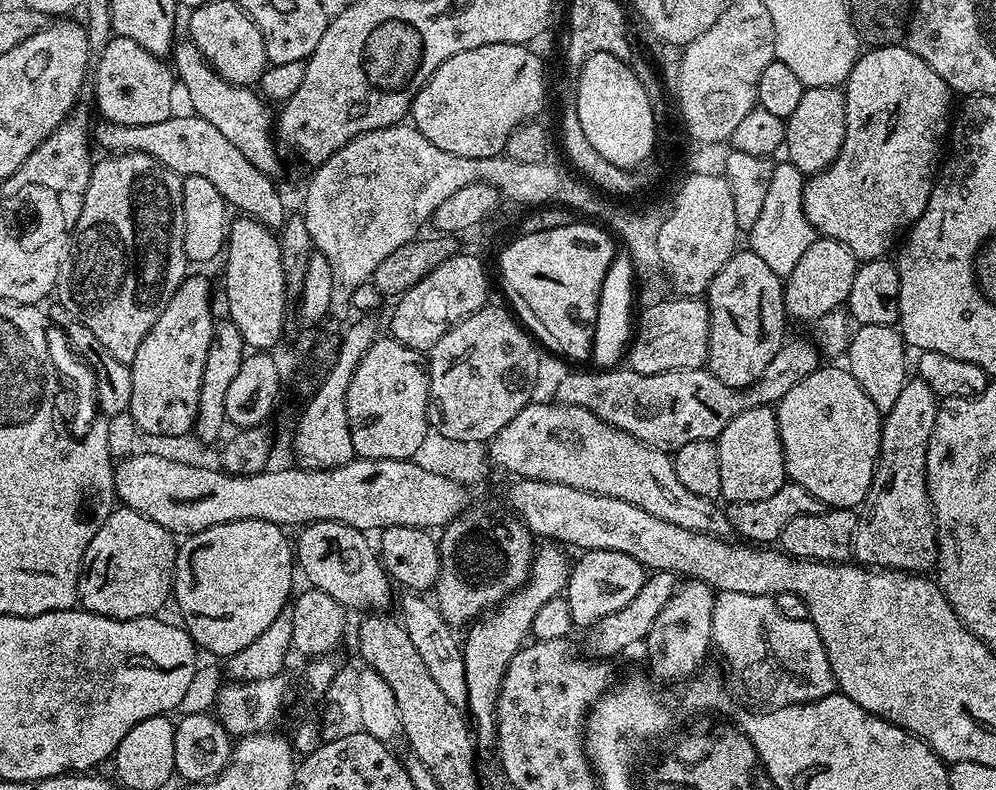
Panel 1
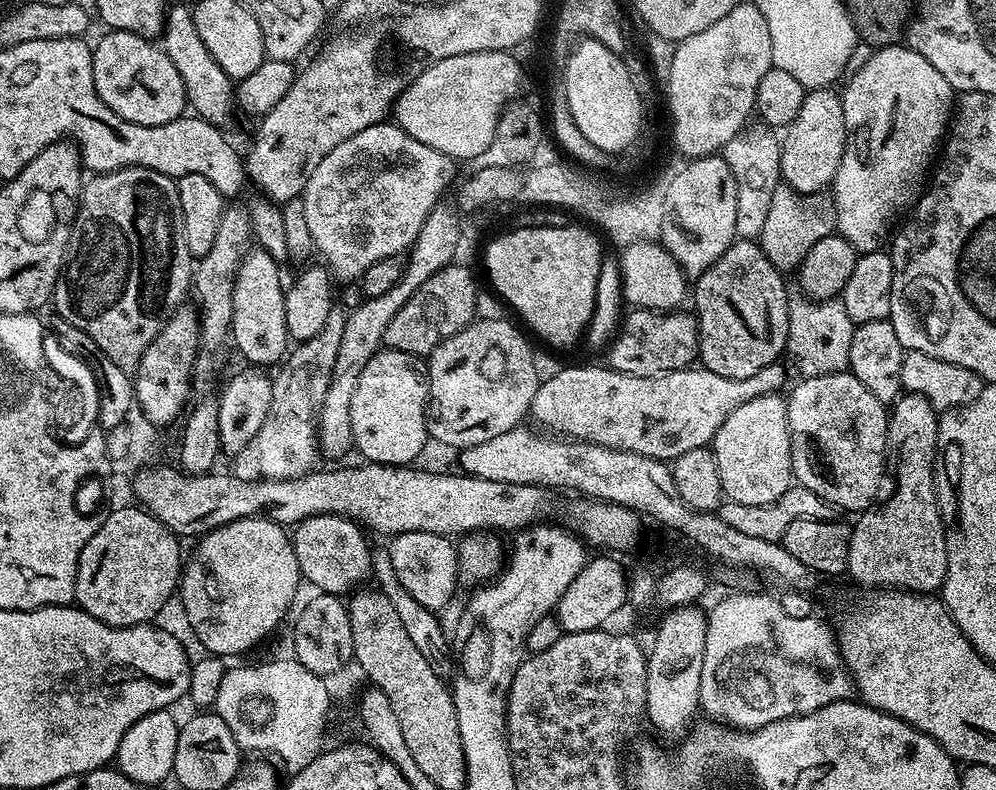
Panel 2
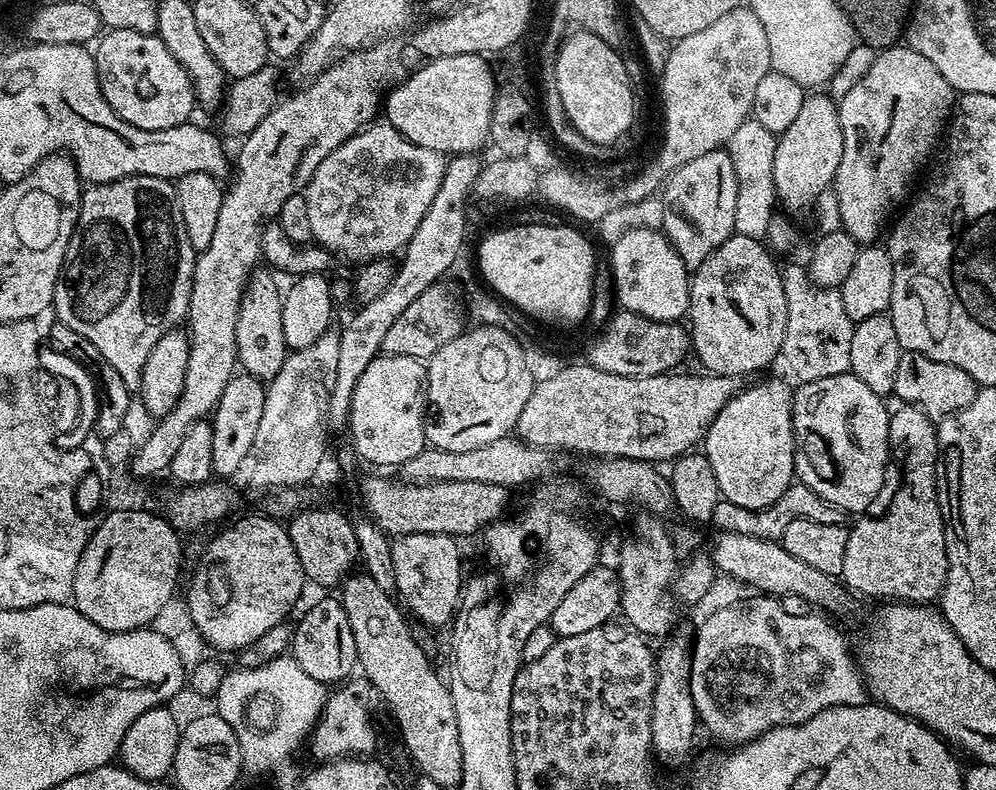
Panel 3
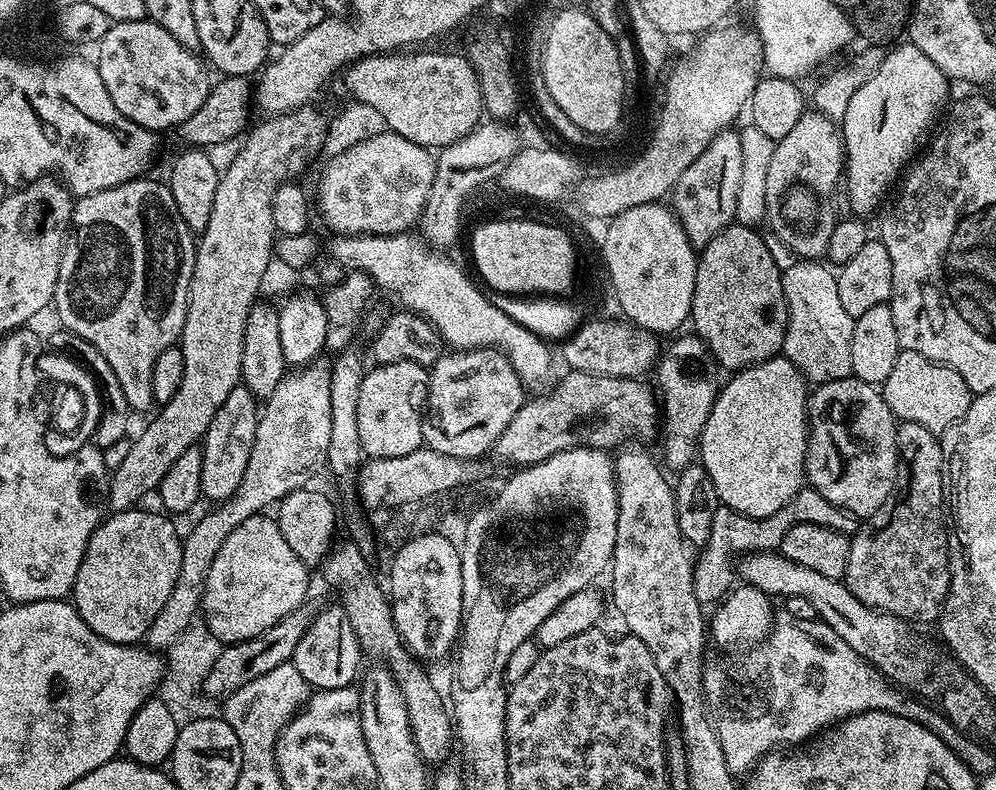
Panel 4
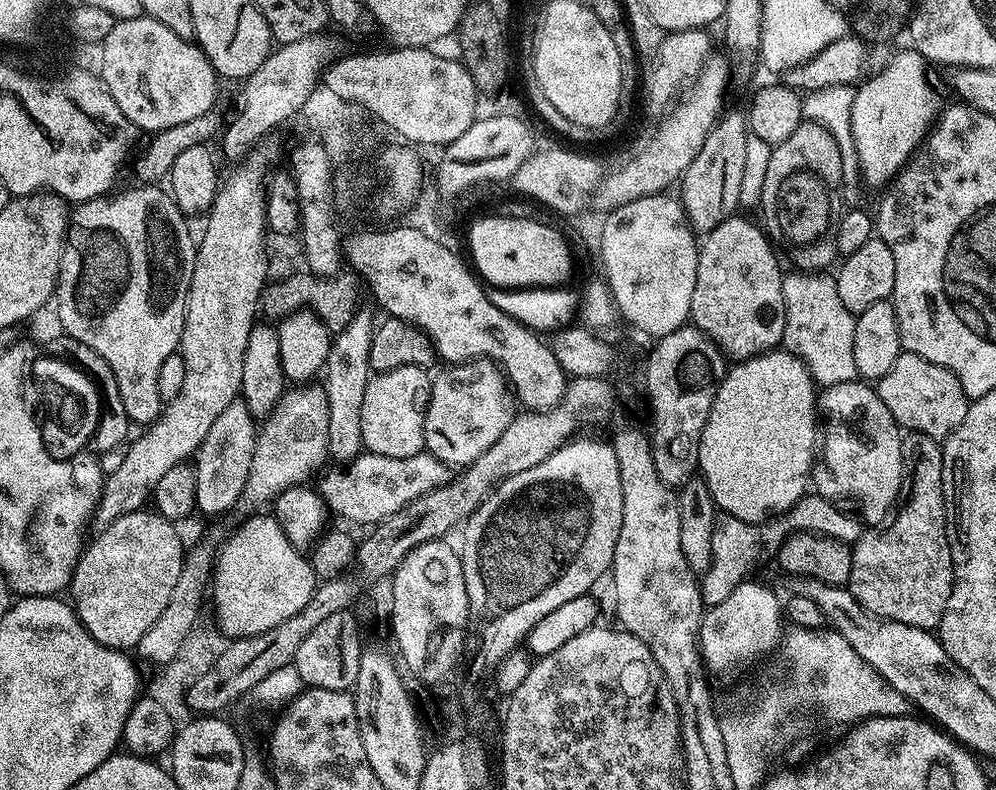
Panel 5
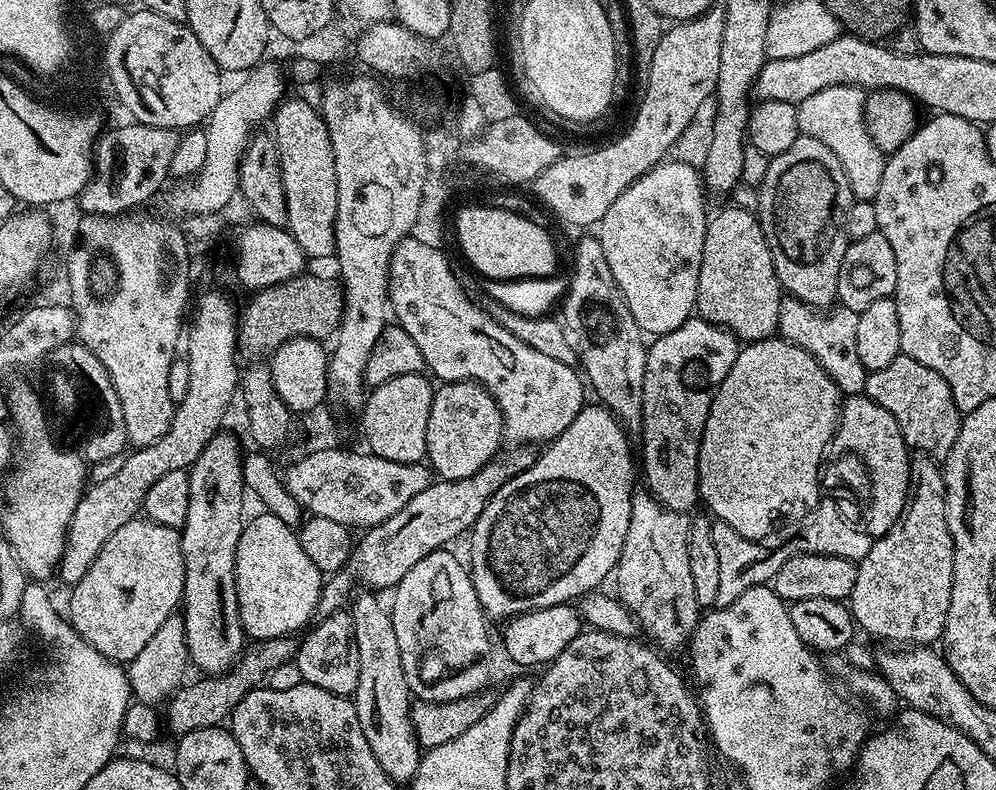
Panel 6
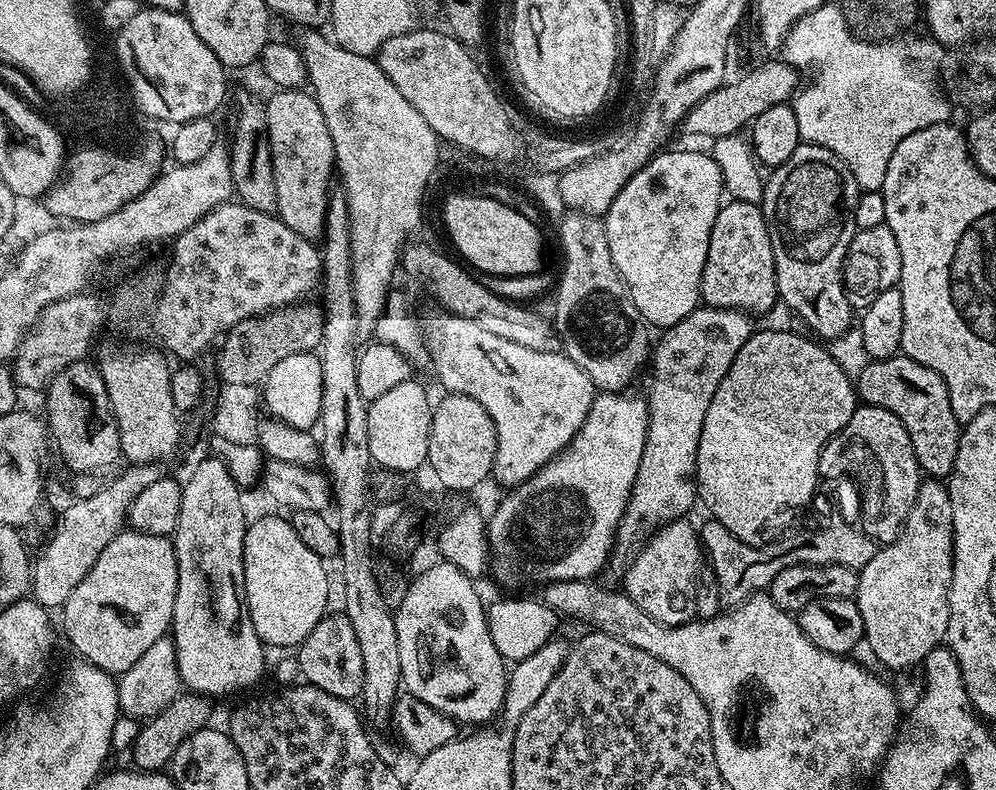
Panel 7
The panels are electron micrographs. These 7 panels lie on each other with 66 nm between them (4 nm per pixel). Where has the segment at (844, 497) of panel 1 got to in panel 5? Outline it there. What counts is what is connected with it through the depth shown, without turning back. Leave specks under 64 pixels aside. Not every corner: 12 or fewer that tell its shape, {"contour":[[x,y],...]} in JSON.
{"contour":[[871,383],[818,396],[822,456],[883,525],[906,484],[902,429]]}

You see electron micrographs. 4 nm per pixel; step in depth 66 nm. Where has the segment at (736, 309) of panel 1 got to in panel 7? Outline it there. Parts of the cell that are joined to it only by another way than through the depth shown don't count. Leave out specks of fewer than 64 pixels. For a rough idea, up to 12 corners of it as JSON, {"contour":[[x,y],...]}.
{"contour":[[721,203],[700,295],[749,314],[778,304],[761,205]]}

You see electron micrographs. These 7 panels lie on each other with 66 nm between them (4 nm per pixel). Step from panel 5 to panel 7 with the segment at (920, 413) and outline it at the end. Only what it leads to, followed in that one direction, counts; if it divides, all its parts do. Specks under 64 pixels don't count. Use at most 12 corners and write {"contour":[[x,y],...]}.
{"contour":[[897,354],[854,378],[906,426],[925,477],[946,478],[962,424],[946,382]]}

